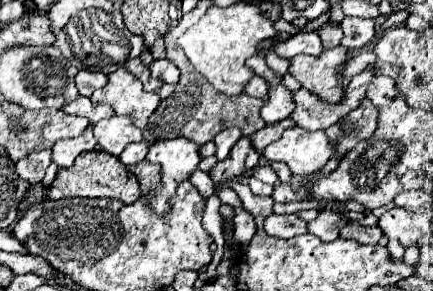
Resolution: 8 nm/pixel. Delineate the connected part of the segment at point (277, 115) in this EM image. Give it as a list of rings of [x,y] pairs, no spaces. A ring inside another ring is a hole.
[[[282,84],[278,86],[270,86],[268,90],[268,98],[266,104],[260,110],[260,116],[266,124],[274,124],[280,122],[284,118],[288,118],[294,112],[294,100],[292,100],[292,92],[288,88],[284,88]]]

